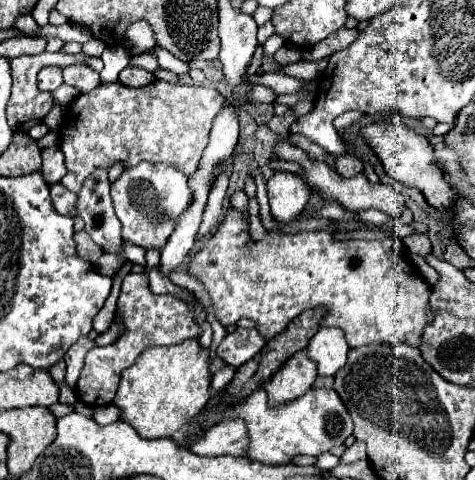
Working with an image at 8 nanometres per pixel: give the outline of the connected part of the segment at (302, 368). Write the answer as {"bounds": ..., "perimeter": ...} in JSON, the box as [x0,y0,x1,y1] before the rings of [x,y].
{"bounds":[265,349,317,407],"perimeter":[[[305,349],[295,353],[265,385],[265,391],[269,397],[269,407],[285,405],[287,401],[301,397],[303,393],[307,393],[313,387],[315,377],[317,377],[317,367],[307,357]]]}

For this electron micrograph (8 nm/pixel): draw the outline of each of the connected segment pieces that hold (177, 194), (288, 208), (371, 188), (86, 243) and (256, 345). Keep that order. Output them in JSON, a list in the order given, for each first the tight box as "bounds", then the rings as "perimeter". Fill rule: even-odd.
[{"bounds":[111,161,191,249],"perimeter":[[[141,161],[139,165],[125,169],[123,175],[111,185],[111,199],[115,213],[123,227],[123,241],[139,245],[143,249],[163,249],[175,223],[187,205],[191,205],[191,189],[187,177],[171,165],[153,165]]]},{"bounds":[267,171,309,223],"perimeter":[[[279,171],[269,179],[267,193],[271,215],[279,223],[289,223],[297,219],[299,213],[305,209],[309,197],[307,185],[297,175],[285,171]]]},{"bounds":[277,143,407,219],"perimeter":[[[279,143],[277,145],[277,155],[285,161],[297,161],[299,165],[303,165],[305,173],[307,173],[307,181],[317,185],[319,191],[331,195],[339,205],[343,205],[345,209],[351,209],[351,211],[359,211],[359,209],[369,209],[369,207],[375,207],[375,209],[381,209],[385,211],[387,215],[391,215],[393,219],[401,219],[403,213],[407,211],[407,205],[403,201],[403,197],[399,193],[395,193],[391,187],[387,185],[371,185],[367,181],[367,177],[363,173],[351,177],[351,179],[343,179],[341,175],[337,175],[333,169],[329,169],[327,163],[317,163],[317,161],[311,161],[307,153],[303,153],[299,147],[293,147],[289,143]]]},{"bounds":[75,231,103,263],"perimeter":[[[81,231],[81,233],[75,233],[75,243],[77,243],[77,255],[85,261],[91,261],[91,263],[97,263],[97,259],[103,255],[101,247],[93,243],[93,239]]]},{"bounds":[217,329,265,367],"perimeter":[[[235,329],[227,333],[227,337],[217,347],[217,357],[233,367],[241,367],[249,359],[253,359],[265,347],[265,339],[257,333],[257,329]]]}]

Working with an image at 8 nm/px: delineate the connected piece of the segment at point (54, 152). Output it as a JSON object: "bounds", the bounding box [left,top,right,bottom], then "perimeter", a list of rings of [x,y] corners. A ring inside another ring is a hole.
{"bounds":[41,147,65,183],"perimeter":[[[49,147],[41,151],[41,159],[43,159],[43,177],[45,181],[51,183],[59,183],[59,179],[65,175],[65,163],[63,163],[63,153],[59,151],[59,147]]]}

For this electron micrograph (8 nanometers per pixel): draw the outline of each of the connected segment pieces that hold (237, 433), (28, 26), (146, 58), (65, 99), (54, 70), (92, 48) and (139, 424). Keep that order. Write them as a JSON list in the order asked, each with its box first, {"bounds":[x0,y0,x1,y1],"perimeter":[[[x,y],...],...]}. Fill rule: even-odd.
[{"bounds":[191,419,249,457],"perimeter":[[[227,419],[207,429],[201,437],[195,439],[191,451],[203,457],[219,457],[219,455],[247,455],[249,435],[246,424],[241,419]]]},{"bounds":[15,15,39,37],"perimeter":[[[21,15],[21,17],[15,21],[15,27],[17,27],[23,35],[27,35],[27,37],[37,35],[37,31],[39,31],[39,25],[35,23],[35,19],[33,19],[31,15]]]},{"bounds":[131,53,159,73],"perimeter":[[[143,53],[143,55],[137,55],[137,57],[131,57],[131,65],[133,65],[133,67],[141,67],[141,69],[151,71],[151,73],[153,73],[153,69],[159,67],[157,61],[155,61],[155,57],[149,55],[149,53]]]},{"bounds":[51,85,79,105],"perimeter":[[[61,85],[55,93],[51,93],[53,95],[53,99],[55,99],[55,103],[59,103],[59,105],[69,105],[71,103],[71,99],[75,99],[75,95],[79,97],[79,91],[75,89],[75,87],[69,87],[69,85]]]},{"bounds":[39,67,63,91],"perimeter":[[[45,67],[39,71],[39,89],[41,91],[55,91],[63,83],[61,67]]]},{"bounds":[81,39,105,57],"perimeter":[[[89,39],[89,41],[83,45],[83,51],[81,51],[81,53],[85,53],[87,57],[101,57],[103,49],[105,49],[105,43],[103,43],[103,41],[99,41],[99,39]]]},{"bounds":[113,341,211,439],"perimeter":[[[199,341],[153,347],[143,351],[137,363],[123,371],[113,405],[121,411],[119,419],[129,423],[143,439],[171,437],[187,417],[195,417],[211,399],[209,379],[209,349],[201,349]]]}]

